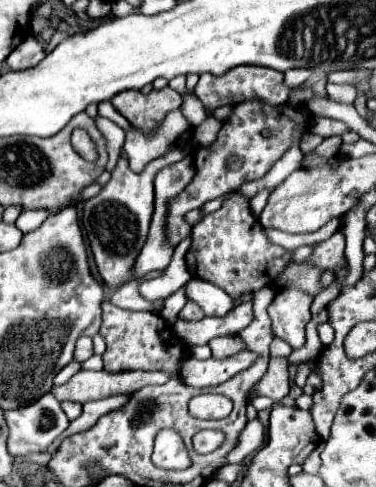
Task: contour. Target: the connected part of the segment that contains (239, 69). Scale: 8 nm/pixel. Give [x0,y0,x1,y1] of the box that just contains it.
[194,66,292,114]

